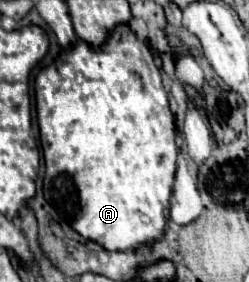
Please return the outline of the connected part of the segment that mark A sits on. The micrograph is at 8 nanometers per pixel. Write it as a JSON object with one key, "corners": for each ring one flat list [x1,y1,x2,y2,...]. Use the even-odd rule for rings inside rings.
{"corners":[[118,25,108,37,108,41,102,43,100,47,92,47,84,41,78,41,76,45,60,53,60,57,50,67,40,71,36,77,36,111,38,111,38,127,40,127,40,145,42,145,44,163,46,163,44,197,60,213,60,217,68,221,68,225,74,231,78,231,84,239,90,239,108,251,130,251,140,245,150,245,158,241,168,223,170,195,172,195,174,173,176,173,176,157,178,157,176,127,174,127,174,115,168,105,168,93,162,85,160,69,156,67,150,49,136,39,134,31,128,25]]}

